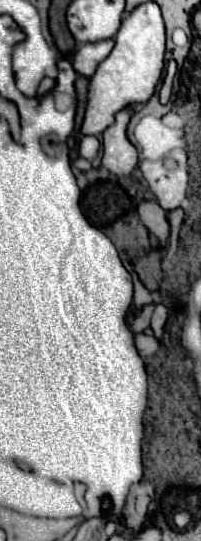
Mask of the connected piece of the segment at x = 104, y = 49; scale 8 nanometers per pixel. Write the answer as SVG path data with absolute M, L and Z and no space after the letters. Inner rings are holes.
M99 40L99 42L87 42L81 44L75 52L73 58L73 68L77 74L81 76L93 76L93 72L97 70L97 66L101 64L101 60L105 60L113 48L113 40Z

